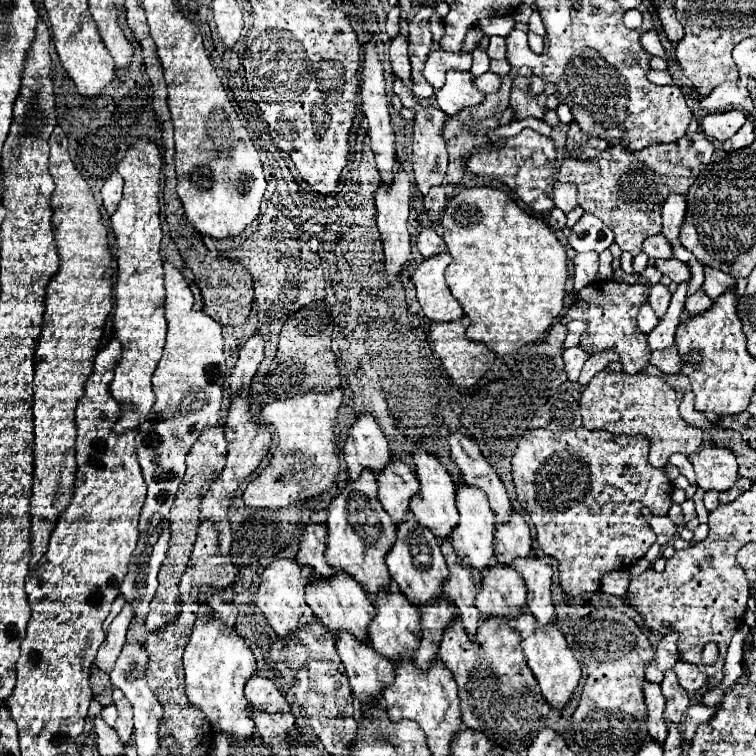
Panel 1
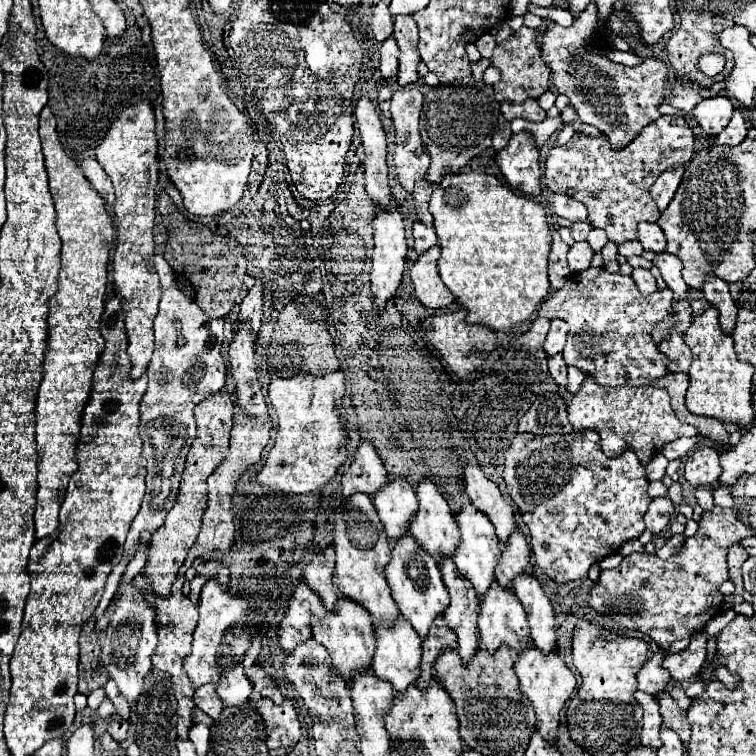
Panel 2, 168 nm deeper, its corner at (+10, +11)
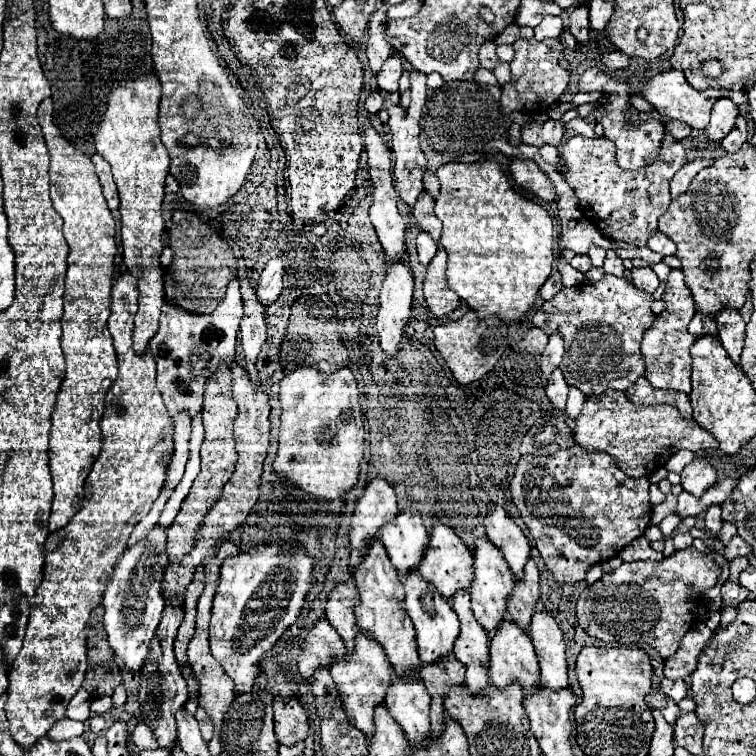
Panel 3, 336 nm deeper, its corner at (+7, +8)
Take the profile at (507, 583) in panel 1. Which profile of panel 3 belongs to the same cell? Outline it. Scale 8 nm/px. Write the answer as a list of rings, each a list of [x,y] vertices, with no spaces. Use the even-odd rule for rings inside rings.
[[[503,622],[497,636],[491,640],[491,666],[489,666],[491,682],[497,688],[507,688],[509,684],[517,682],[523,686],[525,694],[535,694],[535,688],[541,684],[539,680],[539,662],[535,656],[535,648],[531,638],[517,628],[513,622]]]

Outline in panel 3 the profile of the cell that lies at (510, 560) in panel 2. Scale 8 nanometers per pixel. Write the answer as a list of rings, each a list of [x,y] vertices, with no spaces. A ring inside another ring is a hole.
[[[529,560],[525,566],[525,576],[515,582],[515,590],[507,602],[511,620],[525,632],[529,632],[529,620],[533,618],[537,602],[539,602],[539,570],[537,564]]]

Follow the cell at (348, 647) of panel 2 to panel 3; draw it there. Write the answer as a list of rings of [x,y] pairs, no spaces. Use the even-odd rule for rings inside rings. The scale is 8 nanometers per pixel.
[[[359,632],[353,654],[347,654],[343,660],[335,660],[329,668],[329,672],[337,684],[337,692],[343,702],[349,722],[357,730],[361,730],[365,734],[365,738],[373,736],[373,712],[375,712],[377,704],[385,702],[387,688],[389,688],[391,680],[395,678],[383,648],[379,644],[373,644],[371,638],[367,638],[363,632]]]

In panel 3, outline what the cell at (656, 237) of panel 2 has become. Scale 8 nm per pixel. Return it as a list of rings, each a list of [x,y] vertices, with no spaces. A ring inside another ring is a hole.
[[[661,232],[653,234],[653,236],[649,238],[647,246],[649,246],[653,252],[659,252],[659,254],[663,254],[663,256],[671,256],[671,254],[677,252],[677,246],[673,244],[673,240],[669,240],[669,238],[667,238],[665,234],[661,234]]]

